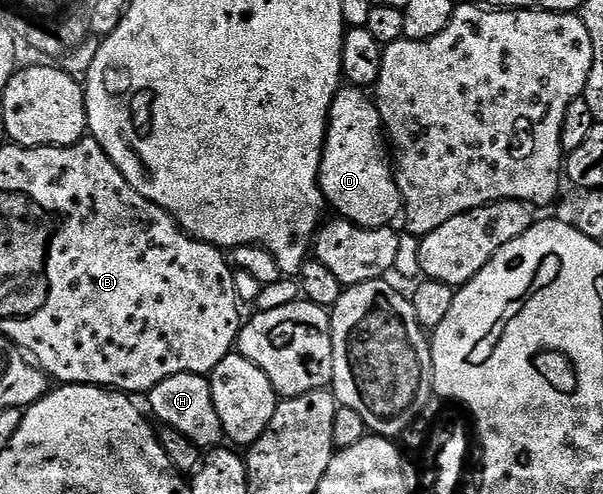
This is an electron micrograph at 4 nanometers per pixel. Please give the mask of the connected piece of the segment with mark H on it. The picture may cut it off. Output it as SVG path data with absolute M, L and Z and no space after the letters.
M202 373L173 375L146 394L145 401L151 404L149 413L160 426L185 435L201 451L210 451L224 444L221 419L217 419L217 407L213 407L213 391L210 380Z

